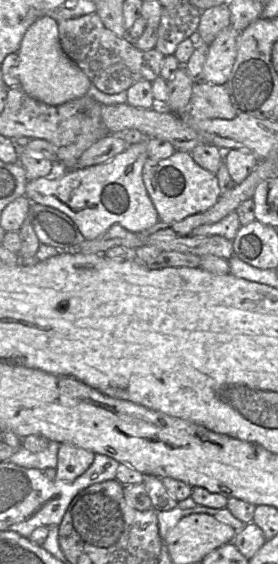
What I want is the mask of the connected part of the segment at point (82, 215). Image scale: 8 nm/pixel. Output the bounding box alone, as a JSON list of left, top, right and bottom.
[24,135,159,240]

